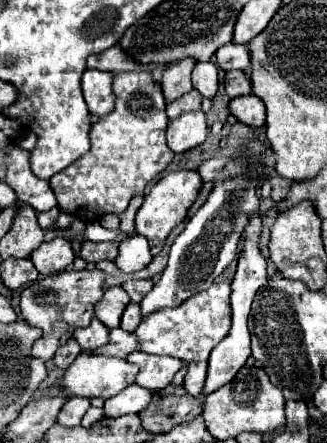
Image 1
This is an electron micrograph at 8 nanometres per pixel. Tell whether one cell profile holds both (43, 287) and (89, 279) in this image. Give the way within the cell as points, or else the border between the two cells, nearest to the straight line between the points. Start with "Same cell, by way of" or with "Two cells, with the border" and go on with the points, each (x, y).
Same cell, by way of (84, 274)

